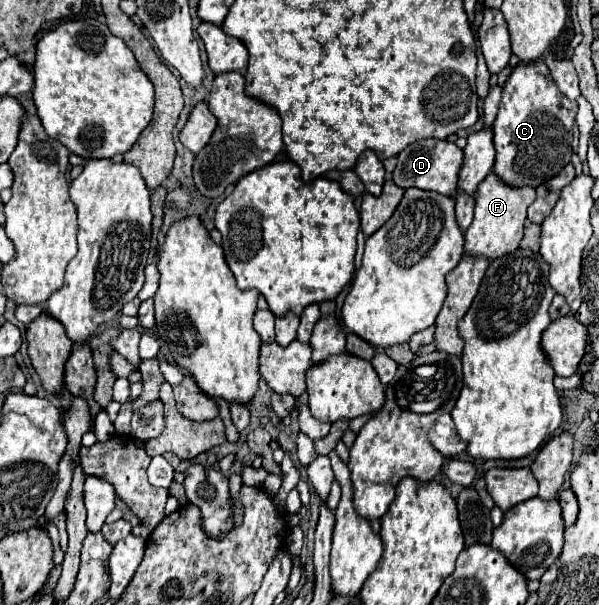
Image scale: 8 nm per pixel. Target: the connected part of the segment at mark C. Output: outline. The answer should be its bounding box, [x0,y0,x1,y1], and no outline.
[494,59,578,187]

